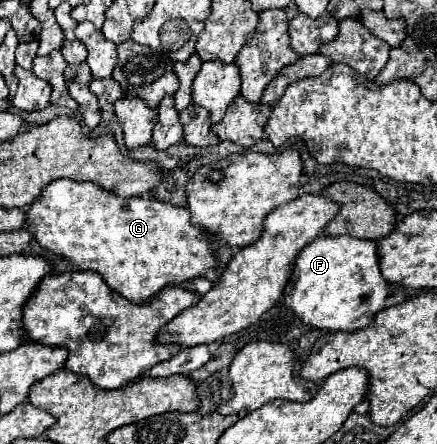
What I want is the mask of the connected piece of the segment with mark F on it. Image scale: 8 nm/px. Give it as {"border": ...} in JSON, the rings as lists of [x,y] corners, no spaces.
{"border":[[[322,235],[300,251],[284,301],[306,325],[324,331],[356,331],[370,325],[374,315],[386,307],[390,291],[392,285],[380,273],[376,241]]]}

